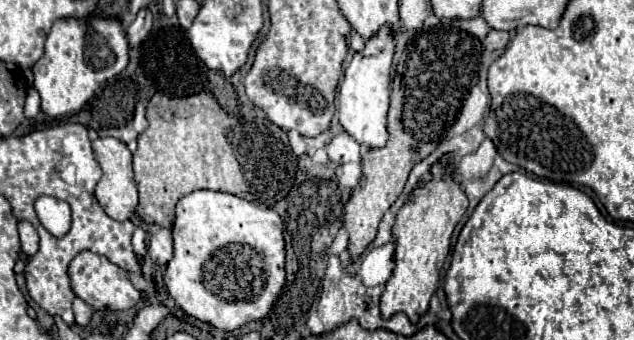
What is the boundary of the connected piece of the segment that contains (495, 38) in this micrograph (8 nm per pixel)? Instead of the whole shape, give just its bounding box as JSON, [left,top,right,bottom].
[483,29,509,51]

